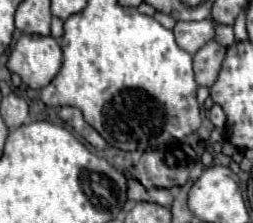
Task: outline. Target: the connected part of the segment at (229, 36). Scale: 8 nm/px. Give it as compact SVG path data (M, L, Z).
M216 24L216 40L222 42L224 46L234 44L234 30L232 30L232 26L218 26Z

